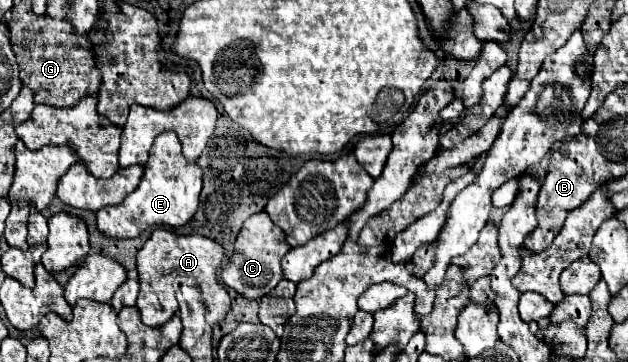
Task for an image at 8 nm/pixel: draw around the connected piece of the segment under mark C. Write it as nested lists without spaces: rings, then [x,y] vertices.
[[[266,211],[256,213],[244,221],[234,247],[236,247],[236,251],[234,251],[228,267],[224,267],[224,271],[222,271],[222,281],[226,287],[236,289],[238,293],[242,293],[248,299],[260,299],[262,295],[266,295],[270,289],[274,289],[280,283],[280,279],[282,279],[280,261],[288,253],[290,247],[284,239],[284,233],[280,231],[280,227],[276,227],[268,219]]]

